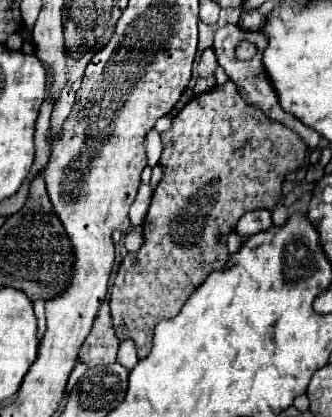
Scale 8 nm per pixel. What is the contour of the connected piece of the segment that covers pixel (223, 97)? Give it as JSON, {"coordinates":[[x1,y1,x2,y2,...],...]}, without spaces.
{"coordinates":[[224,82,224,84,220,84,220,86,214,86,214,88,208,90,208,92,202,92,202,94,198,94,198,96,194,96,194,98,174,116,172,128,162,134,162,146,164,146,164,152,162,152,162,158,160,158,160,166,162,166,162,172,164,172,164,174,162,174,162,180,160,180,160,184,156,186,156,190,154,190,154,194,152,194,152,204,150,204,150,208,148,208,148,214,146,214,144,224,142,224,142,228,144,228,144,244,140,246,140,250,130,252,130,254,122,260,122,264,120,264,120,268,118,268,118,274,116,274,116,280,114,280,114,286,112,286,112,294,110,294,110,314,112,314,114,330,116,330,116,334,118,334,120,340,126,340,126,338,132,338,132,340,134,340,140,360,144,360,144,358,150,354,150,350,152,350,152,338,154,338,154,328,156,328,156,324,158,324,160,320,174,318,174,316,180,312,182,302,186,302,188,294,190,294,200,282,204,282,204,278,206,278,212,270,220,270,220,268,226,264,226,260,228,260,226,238,234,232,236,222,240,220,240,216,246,214,246,212,250,212,250,210,258,210,258,208,274,210,274,208,280,204,280,198,282,198,282,182,284,182,286,174,292,172,292,170,298,170,300,166,304,166,306,156,308,156,308,146,304,144,304,140,302,140,294,130,290,130,288,126,284,126,284,124,280,124,280,122,276,122,276,120,266,118,260,110,248,106,248,104,240,98,240,94,238,94,238,90,236,90,236,86,234,86,232,82]]}

